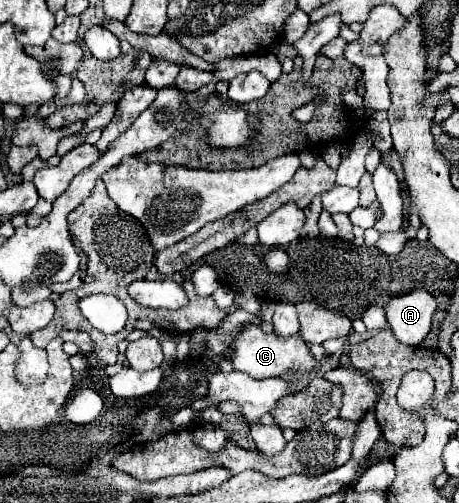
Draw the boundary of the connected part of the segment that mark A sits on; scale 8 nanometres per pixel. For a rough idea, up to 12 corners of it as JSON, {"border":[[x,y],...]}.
{"border":[[425,289],[393,297],[395,337],[417,347],[431,331],[435,299]]}

